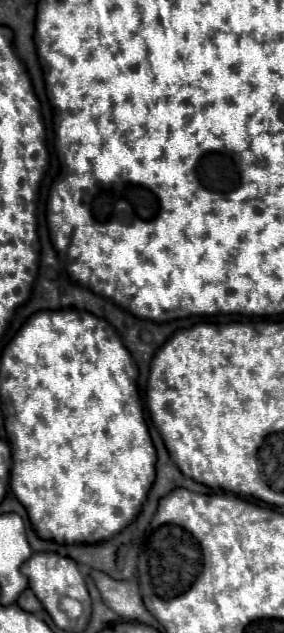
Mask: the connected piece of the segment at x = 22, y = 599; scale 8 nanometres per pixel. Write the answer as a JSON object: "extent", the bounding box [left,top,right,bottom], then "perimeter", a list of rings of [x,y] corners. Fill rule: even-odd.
{"extent":[18,589,42,613],"perimeter":[[[26,589],[26,593],[22,593],[22,595],[18,597],[18,605],[20,605],[24,611],[28,611],[28,613],[38,613],[38,611],[42,609],[40,601],[34,597],[34,593],[32,593],[30,589]]]}

